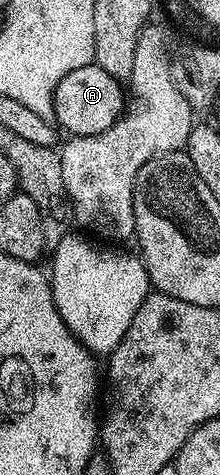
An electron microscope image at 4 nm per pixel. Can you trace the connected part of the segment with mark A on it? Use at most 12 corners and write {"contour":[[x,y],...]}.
{"contour":[[94,62],[54,90],[69,137],[102,134],[125,111],[125,85]]}

